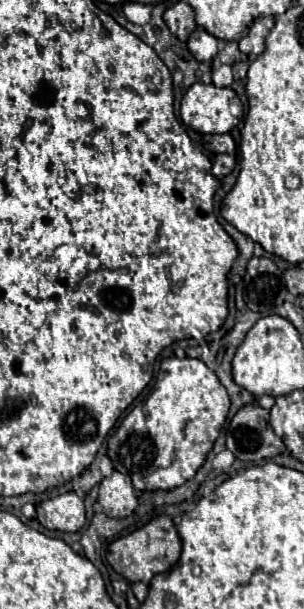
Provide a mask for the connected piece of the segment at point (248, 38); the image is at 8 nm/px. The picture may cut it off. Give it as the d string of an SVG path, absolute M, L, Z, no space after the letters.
M262 16L262 18L254 20L254 24L248 30L248 34L238 42L240 50L244 54L248 54L250 58L262 54L264 52L264 38L268 36L268 32L272 28L274 28L274 16Z

